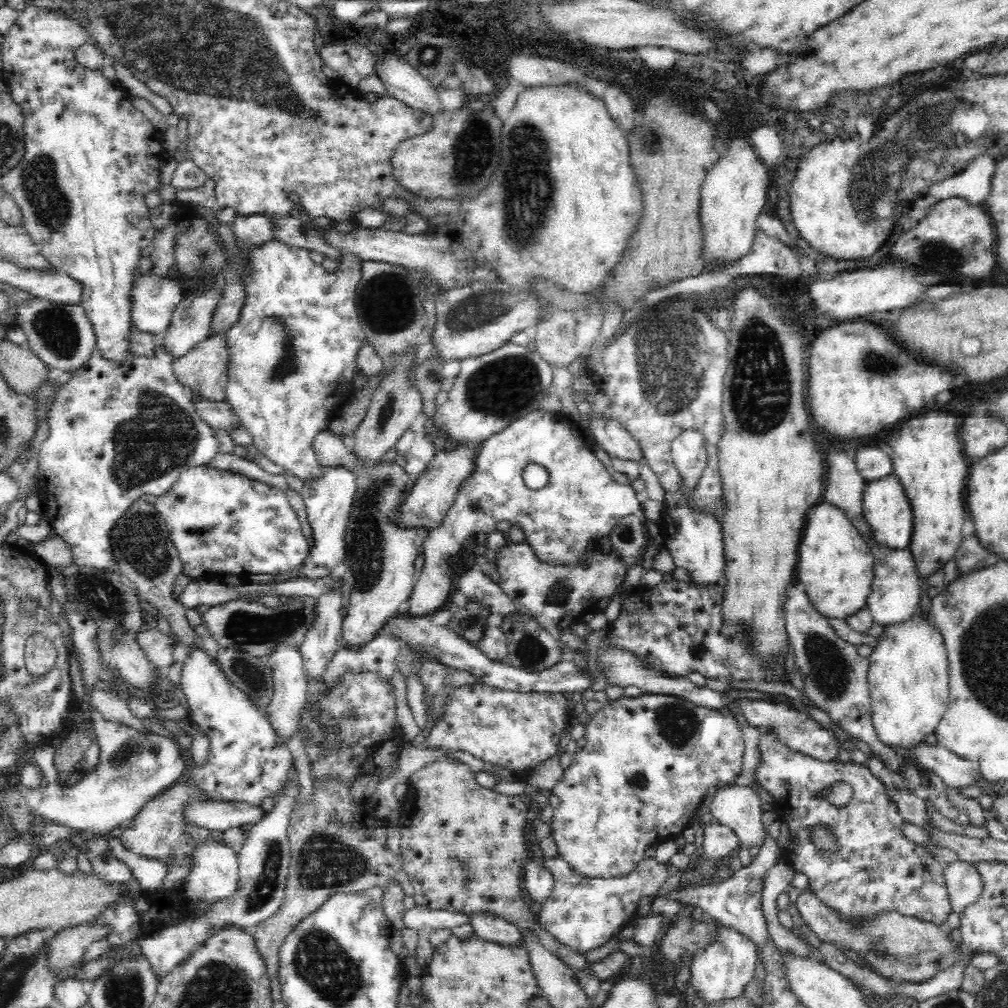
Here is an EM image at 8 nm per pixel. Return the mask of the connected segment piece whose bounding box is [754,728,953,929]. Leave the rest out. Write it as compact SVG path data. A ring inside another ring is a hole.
M769 728L762 731L758 738L758 753L760 762L754 770L754 784L770 794L773 810L780 817L778 820L786 822L790 830L790 844L785 850L785 860L798 873L810 879L810 891L818 899L839 913L844 921L860 921L861 918L872 917L873 914L897 912L946 929L948 915L953 910L944 879L945 865L933 859L924 846L905 838L903 825L906 821L900 817L887 787L870 769L854 762L842 763L840 760L832 762L830 766L786 746ZM835 782L847 782L854 791L853 799L840 810L826 799L826 790ZM821 825L840 839L838 853L823 854L811 842L809 829Z

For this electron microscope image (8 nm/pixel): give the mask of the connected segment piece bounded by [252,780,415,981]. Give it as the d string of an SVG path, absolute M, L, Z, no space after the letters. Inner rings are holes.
M312 780L312 794L306 798L306 804L292 812L288 826L287 838L291 851L291 864L287 875L284 901L278 906L278 910L260 921L252 929L256 939L257 952L264 957L265 971L273 981L279 970L279 949L284 938L303 918L311 915L316 908L320 908L330 896L339 893L352 893L367 891L370 888L390 886L390 883L399 886L404 895L412 896L413 890L408 875L404 873L404 860L401 855L392 852L387 843L388 824L386 821L376 818L374 804L378 798L372 795L370 798L357 803L350 790L352 784L340 784L335 780L328 783L317 783Z

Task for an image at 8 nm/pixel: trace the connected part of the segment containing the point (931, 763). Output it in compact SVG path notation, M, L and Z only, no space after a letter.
M920 743L912 748L912 761L925 773L937 774L947 787L961 789L967 786L980 787L980 794L995 796L1000 788L988 782L981 774L977 762L960 758L940 745Z

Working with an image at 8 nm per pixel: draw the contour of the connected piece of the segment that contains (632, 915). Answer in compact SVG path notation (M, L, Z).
M561 857L543 860L544 868L548 869L554 880L552 896L544 901L537 916L540 924L554 936L560 943L565 944L571 950L580 955L586 955L590 951L597 949L612 938L617 938L624 926L634 923L638 917L638 902L644 898L658 897L667 879L675 872L669 864L661 864L655 858L645 858L637 865L629 877L584 877L582 873L570 867L570 864Z

